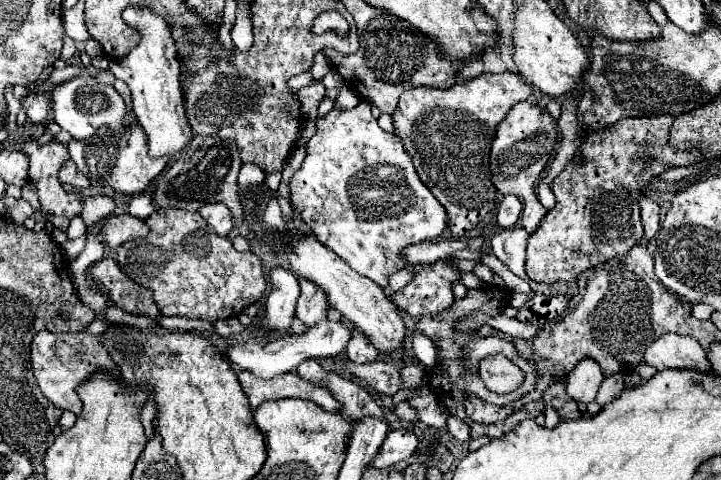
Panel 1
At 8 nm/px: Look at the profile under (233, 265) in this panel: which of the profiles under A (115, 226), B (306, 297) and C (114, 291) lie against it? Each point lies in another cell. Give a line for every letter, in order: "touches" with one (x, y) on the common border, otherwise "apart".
A: touches (139, 237)
B: apart
C: touches (140, 284)

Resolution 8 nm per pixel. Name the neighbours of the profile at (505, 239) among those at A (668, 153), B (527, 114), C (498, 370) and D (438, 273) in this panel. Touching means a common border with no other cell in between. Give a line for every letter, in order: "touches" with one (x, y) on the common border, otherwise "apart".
A: touches (525, 257)
B: touches (524, 228)
C: apart
D: apart

